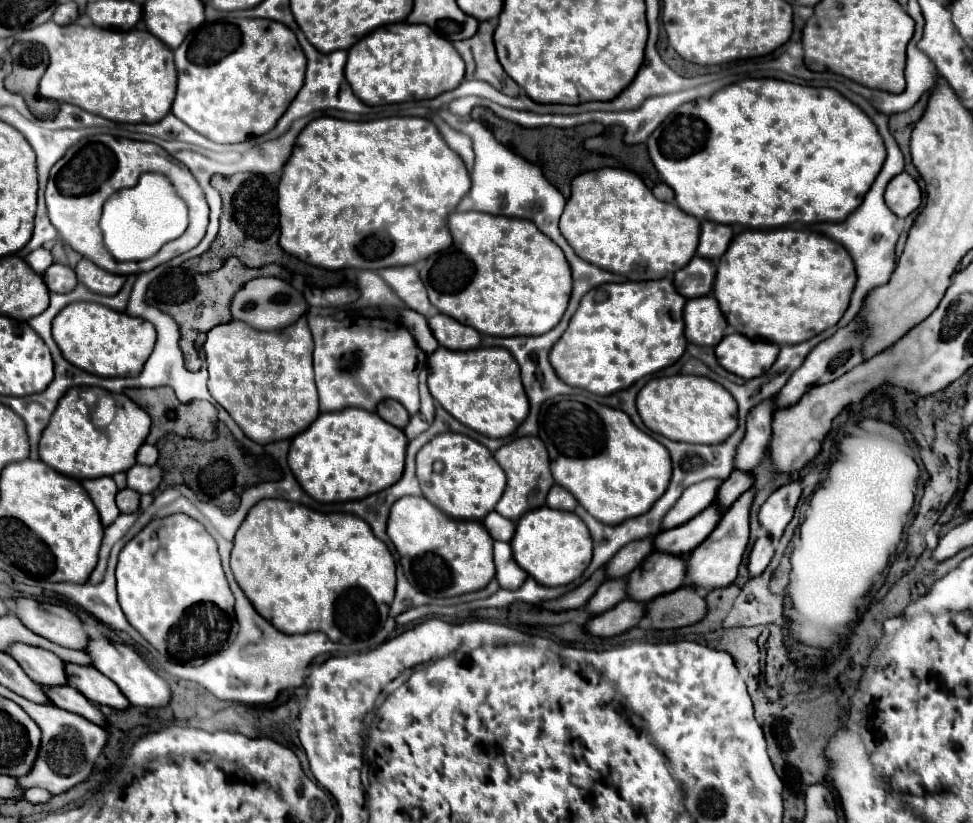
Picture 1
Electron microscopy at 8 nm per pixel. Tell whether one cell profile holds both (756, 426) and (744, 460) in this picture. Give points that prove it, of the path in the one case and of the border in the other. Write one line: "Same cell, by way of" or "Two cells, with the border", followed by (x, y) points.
Same cell, by way of (757, 443)

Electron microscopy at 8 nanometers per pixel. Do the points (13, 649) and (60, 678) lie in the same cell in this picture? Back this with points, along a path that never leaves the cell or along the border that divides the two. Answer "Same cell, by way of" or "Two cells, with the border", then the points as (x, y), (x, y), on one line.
Same cell, by way of (36, 664)

